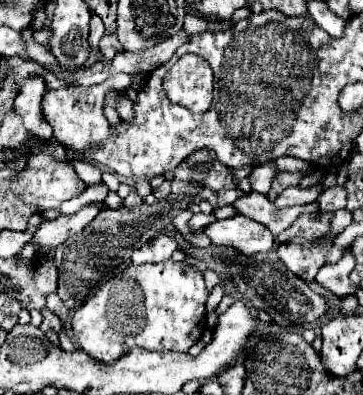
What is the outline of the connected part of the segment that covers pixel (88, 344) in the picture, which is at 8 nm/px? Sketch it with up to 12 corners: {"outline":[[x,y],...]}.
{"outline":[[128,265],[74,311],[84,353],[186,353],[206,329],[202,273]]}

